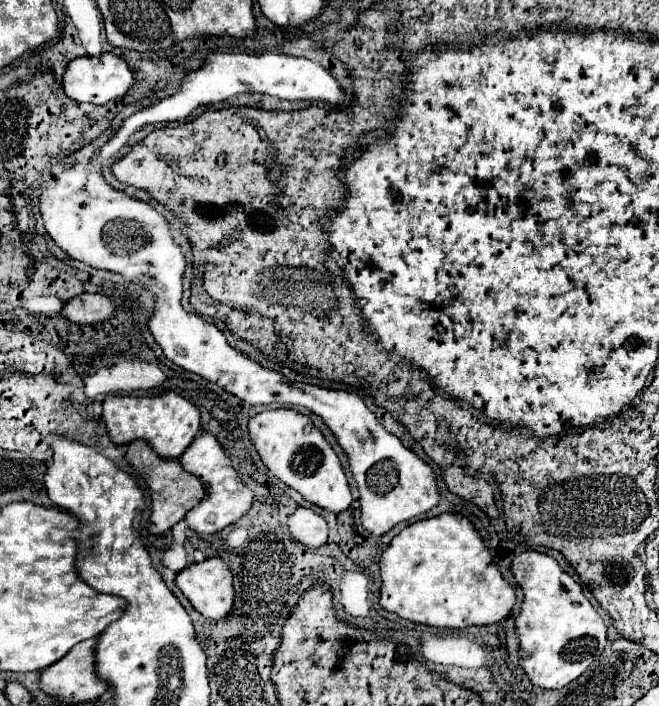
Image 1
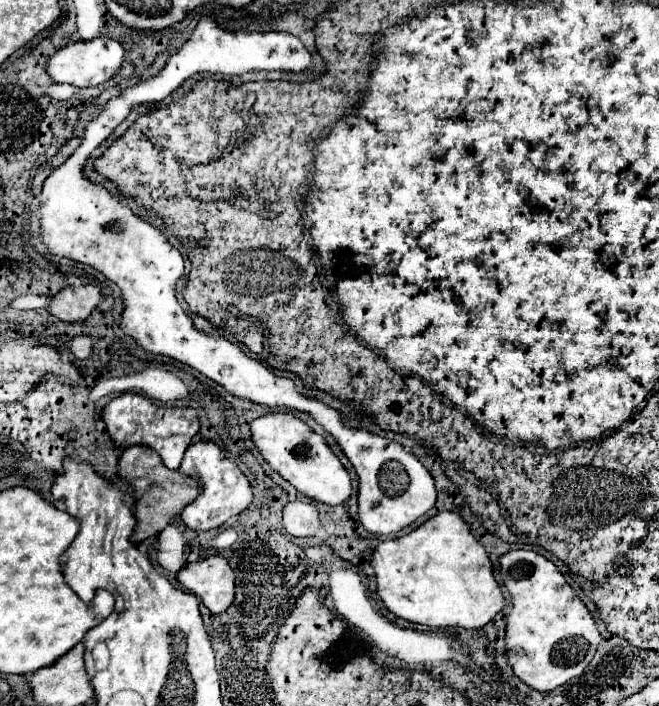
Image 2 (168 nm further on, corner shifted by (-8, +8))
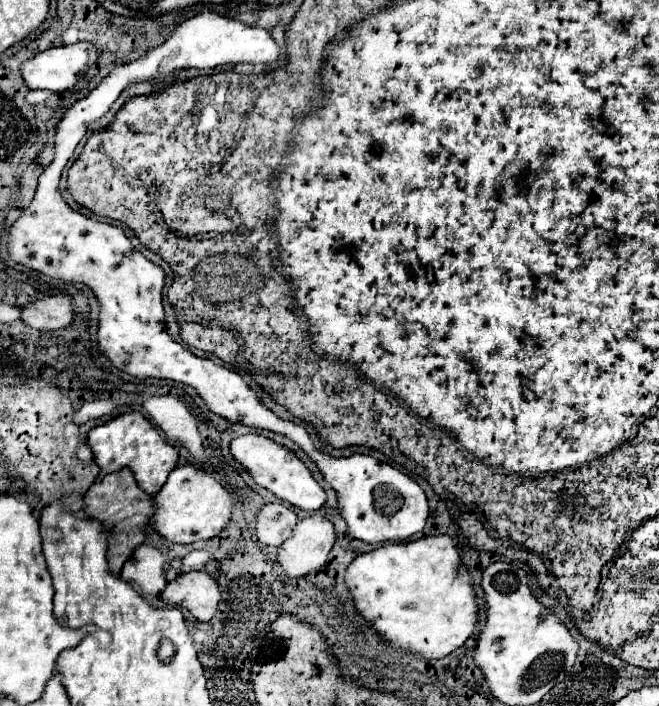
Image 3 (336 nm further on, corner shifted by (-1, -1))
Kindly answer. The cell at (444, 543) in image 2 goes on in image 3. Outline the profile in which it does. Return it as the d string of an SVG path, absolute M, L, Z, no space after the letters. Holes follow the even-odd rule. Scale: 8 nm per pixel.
M430 535L408 543L384 543L382 547L358 555L346 569L346 585L356 601L358 611L370 621L370 625L386 637L392 647L404 651L416 651L426 659L440 659L456 651L472 637L478 625L478 601L474 591L474 579L468 567L462 563L462 557L454 541L444 535Z

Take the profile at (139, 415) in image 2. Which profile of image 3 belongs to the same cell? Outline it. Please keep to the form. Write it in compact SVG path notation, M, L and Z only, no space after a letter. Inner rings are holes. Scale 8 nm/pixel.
M138 411L122 413L118 417L112 417L108 423L92 427L88 433L88 445L102 473L112 473L122 467L130 467L136 475L138 485L150 495L156 495L164 487L170 471L178 463L178 447L168 443L158 433L158 429L152 427L152 423Z

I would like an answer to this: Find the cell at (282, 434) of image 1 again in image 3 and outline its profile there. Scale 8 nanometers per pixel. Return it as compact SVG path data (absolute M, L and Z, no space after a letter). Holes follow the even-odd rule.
M248 433L242 437L236 437L230 443L230 451L232 455L250 471L252 479L268 489L270 493L274 493L278 499L292 503L298 509L308 509L308 511L316 511L326 503L326 491L318 485L318 481L314 479L312 471L304 465L302 459L296 457L294 451L286 449L284 445L260 435L260 433Z

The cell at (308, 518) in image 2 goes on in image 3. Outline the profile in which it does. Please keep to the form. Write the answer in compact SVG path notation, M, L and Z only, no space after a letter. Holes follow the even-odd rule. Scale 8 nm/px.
M268 503L258 513L256 537L264 545L280 547L280 543L284 543L284 539L288 539L288 535L292 535L296 521L300 521L298 515L292 509L286 509L286 505Z

